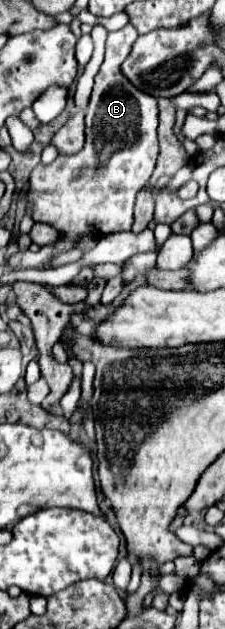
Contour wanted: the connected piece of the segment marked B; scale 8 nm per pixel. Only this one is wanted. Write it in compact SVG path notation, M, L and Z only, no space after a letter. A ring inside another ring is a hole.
M127 25L125 29L109 33L107 37L105 61L95 77L89 109L85 115L85 147L77 155L57 157L47 167L39 163L31 173L27 191L27 207L31 209L31 217L33 221L49 223L59 231L59 239L55 243L37 251L43 269L51 269L53 257L73 249L81 237L103 237L131 229L135 195L147 187L159 157L157 99L135 89L119 69L119 65L127 59L137 35L137 29ZM131 181L133 189L137 181L137 191L129 191Z

